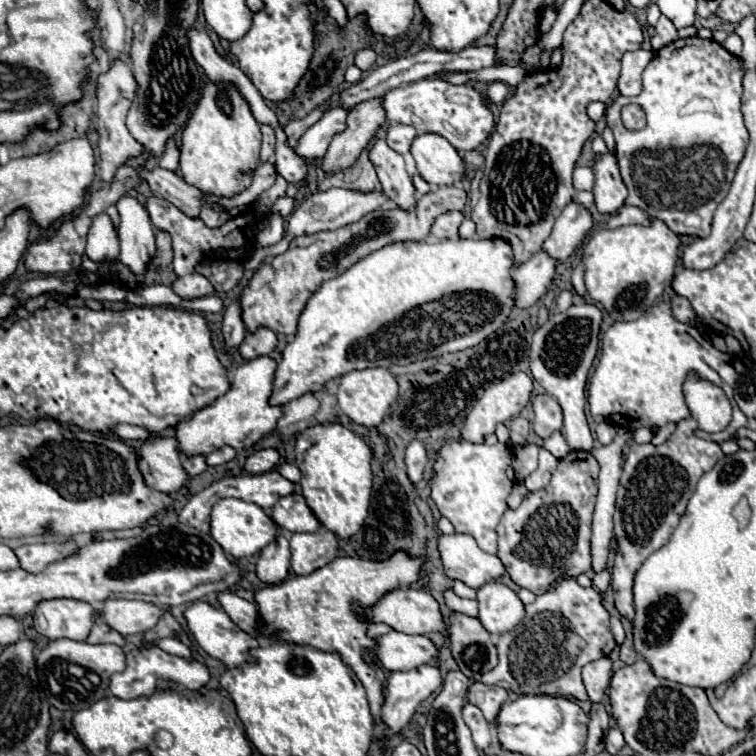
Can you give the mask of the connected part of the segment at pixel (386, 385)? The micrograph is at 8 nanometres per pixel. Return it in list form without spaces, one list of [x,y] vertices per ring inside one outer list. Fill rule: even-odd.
[[[369,368],[369,370],[355,370],[341,378],[339,382],[339,406],[341,410],[357,424],[363,426],[379,426],[385,418],[389,406],[397,398],[397,380],[387,368]]]

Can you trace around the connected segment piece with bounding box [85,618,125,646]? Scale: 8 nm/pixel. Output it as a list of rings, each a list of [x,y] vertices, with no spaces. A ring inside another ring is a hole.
[[[101,618],[93,624],[85,642],[89,642],[89,644],[117,644],[117,646],[125,644],[123,636],[117,634],[115,630],[111,630],[109,626],[105,626],[105,622]]]

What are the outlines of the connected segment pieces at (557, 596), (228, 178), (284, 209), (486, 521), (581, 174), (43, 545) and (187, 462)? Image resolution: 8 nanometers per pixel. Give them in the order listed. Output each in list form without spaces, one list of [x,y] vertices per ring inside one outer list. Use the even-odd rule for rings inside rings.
[[[565,578],[557,586],[549,588],[545,594],[537,596],[533,604],[525,606],[525,618],[517,628],[499,636],[497,640],[499,664],[493,670],[485,672],[481,682],[513,690],[515,694],[547,694],[547,696],[589,700],[581,680],[581,668],[593,660],[607,656],[615,646],[617,642],[609,628],[609,612],[601,606],[601,594],[595,588],[579,586],[575,578]]]
[[[207,80],[181,132],[179,170],[185,182],[217,196],[233,196],[249,186],[247,172],[259,164],[261,130],[259,122],[233,82]]]
[[[281,196],[275,204],[273,204],[273,208],[269,210],[269,214],[273,212],[273,210],[281,210],[281,214],[285,214],[285,218],[289,218],[289,214],[293,212],[293,208],[295,208],[295,198],[289,198],[289,196]]]
[[[463,438],[445,440],[433,462],[433,476],[429,480],[431,498],[439,512],[451,520],[457,532],[471,534],[479,548],[495,554],[497,552],[497,524],[507,510],[507,496],[515,484],[511,468],[511,448],[507,444],[473,444]]]
[[[577,166],[573,171],[573,186],[578,191],[592,191],[594,174],[591,168]]]
[[[47,540],[47,542],[37,542],[37,544],[21,544],[13,552],[19,558],[19,564],[25,572],[39,574],[51,562],[57,562],[57,560],[73,554],[75,550],[77,550],[75,542],[59,544],[55,540]]]
[[[197,456],[197,458],[183,458],[183,460],[181,460],[181,466],[185,468],[185,472],[187,472],[191,478],[197,478],[197,476],[201,476],[201,474],[207,470],[205,456]]]

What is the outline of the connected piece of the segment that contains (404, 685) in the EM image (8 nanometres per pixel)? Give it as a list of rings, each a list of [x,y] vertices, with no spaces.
[[[429,664],[417,666],[409,672],[391,672],[381,704],[381,722],[385,724],[383,736],[399,736],[419,704],[435,692],[441,682],[439,668]]]

